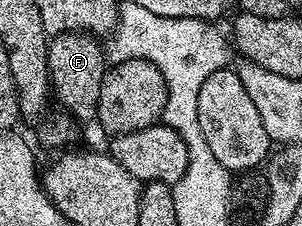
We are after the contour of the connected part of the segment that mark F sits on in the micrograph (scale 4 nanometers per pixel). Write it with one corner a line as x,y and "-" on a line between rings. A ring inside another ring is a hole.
78,31
54,36
47,44
47,60
51,74
51,90
59,98
58,106
76,121
95,119
97,97
101,97
101,81
105,74
105,47
98,38

